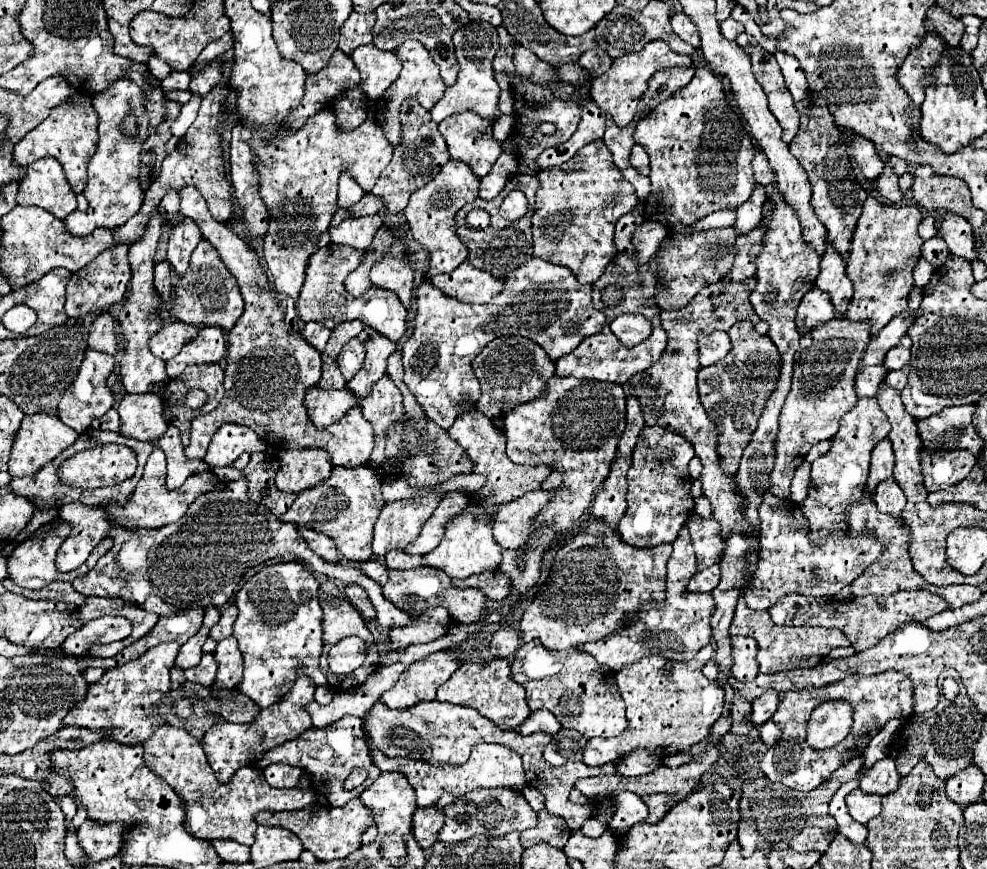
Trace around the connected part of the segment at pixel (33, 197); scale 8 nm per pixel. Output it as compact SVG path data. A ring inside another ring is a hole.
M42 158L28 166L28 174L20 182L18 204L40 206L56 218L66 218L78 206L76 194L66 182L62 164L54 158Z

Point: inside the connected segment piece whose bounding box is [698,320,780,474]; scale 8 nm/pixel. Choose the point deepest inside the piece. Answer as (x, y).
(733, 392)

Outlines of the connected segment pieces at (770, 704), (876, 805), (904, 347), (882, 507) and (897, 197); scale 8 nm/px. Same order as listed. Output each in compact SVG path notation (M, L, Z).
M766 690L766 694L764 694L762 698L756 698L756 700L752 702L752 716L750 716L750 720L752 720L756 726L764 724L764 722L770 720L772 714L776 712L778 702L780 702L778 692L776 692L776 690Z
M860 788L850 792L850 796L846 796L850 816L860 824L868 824L872 818L876 818L880 814L880 810L882 810L880 800L882 800L882 796L866 794Z
M902 336L900 344L894 346L892 350L888 350L886 360L884 360L884 366L886 366L888 370L898 370L898 368L906 366L908 360L910 360L910 346L912 346L910 338L908 338L908 336Z
M886 478L884 482L880 482L880 486L874 492L874 502L878 506L880 512L898 516L904 510L906 504L906 496L902 492L902 488L898 486L898 482L894 482L894 478Z
M878 150L878 156L880 156L882 162L884 162L884 172L882 172L880 178L878 178L878 190L880 190L880 194L886 196L888 200L900 202L900 200L902 200L902 194L900 194L900 190L894 190L894 182L898 182L898 176L890 170L890 162L888 162L888 160L890 160L890 154Z

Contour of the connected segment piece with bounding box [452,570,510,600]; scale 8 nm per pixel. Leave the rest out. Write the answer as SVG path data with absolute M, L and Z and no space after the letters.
M486 570L486 572L480 572L476 576L470 576L466 580L452 578L452 584L458 586L458 588L466 588L466 586L478 588L490 600L502 600L510 594L510 580L498 570Z

